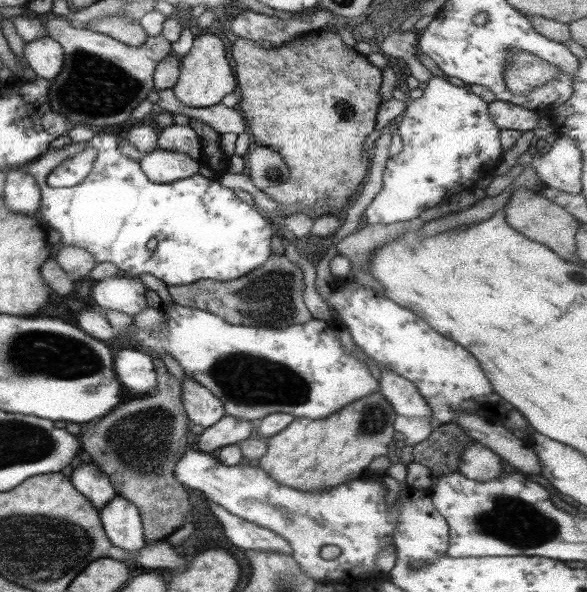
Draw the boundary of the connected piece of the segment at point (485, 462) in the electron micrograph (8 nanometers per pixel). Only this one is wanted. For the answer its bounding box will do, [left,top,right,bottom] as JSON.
[457,445,503,482]

